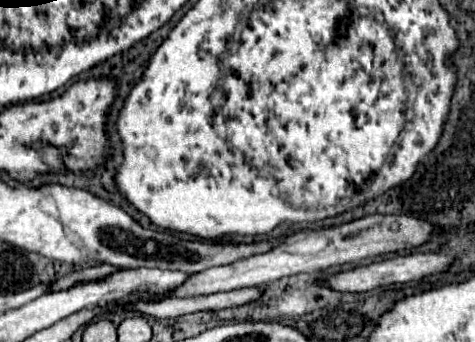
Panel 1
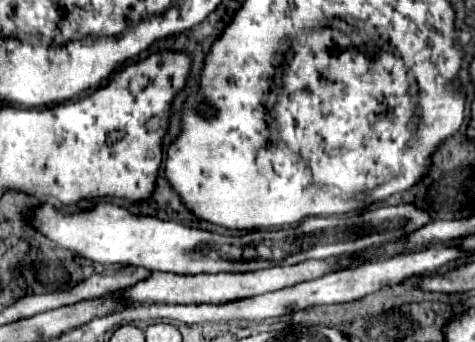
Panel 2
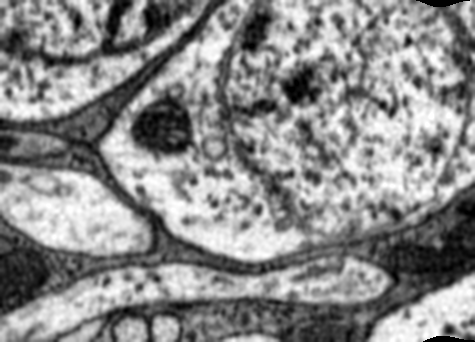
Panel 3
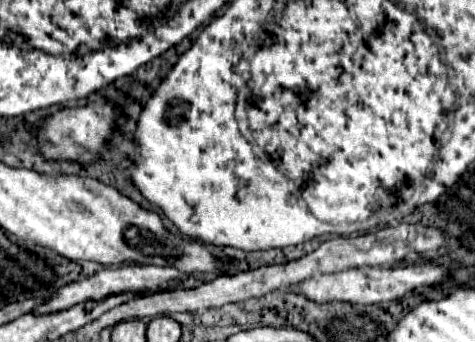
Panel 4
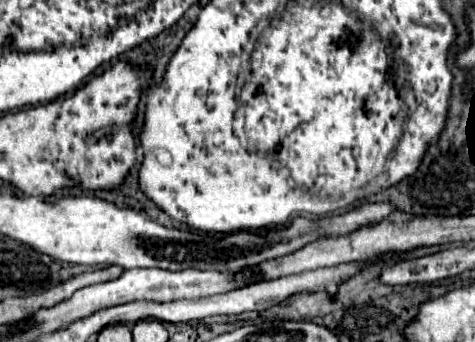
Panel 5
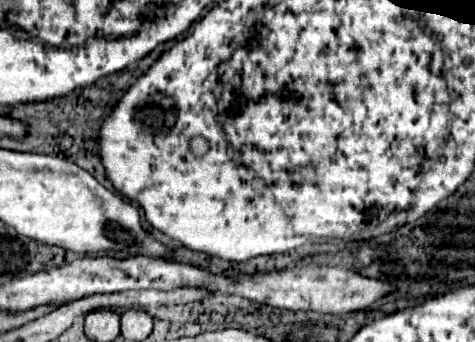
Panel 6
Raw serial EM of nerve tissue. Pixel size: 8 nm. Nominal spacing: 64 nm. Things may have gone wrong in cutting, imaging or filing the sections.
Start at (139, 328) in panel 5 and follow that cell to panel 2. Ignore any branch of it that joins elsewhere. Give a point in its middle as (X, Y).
(162, 340)

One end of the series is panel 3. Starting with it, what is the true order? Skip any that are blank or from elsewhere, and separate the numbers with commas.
3, 6, 4, 1, 5, 2

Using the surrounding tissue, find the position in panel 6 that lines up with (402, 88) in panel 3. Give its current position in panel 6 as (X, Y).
(391, 100)

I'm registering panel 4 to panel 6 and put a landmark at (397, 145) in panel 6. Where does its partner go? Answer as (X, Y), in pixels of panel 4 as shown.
(411, 133)

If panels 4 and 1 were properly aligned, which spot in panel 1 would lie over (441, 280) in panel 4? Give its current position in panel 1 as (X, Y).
(411, 272)

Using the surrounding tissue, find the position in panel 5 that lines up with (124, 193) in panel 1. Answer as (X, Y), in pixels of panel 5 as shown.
(137, 195)

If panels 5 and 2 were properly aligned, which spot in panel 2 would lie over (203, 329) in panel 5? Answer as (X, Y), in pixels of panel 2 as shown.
(217, 332)

